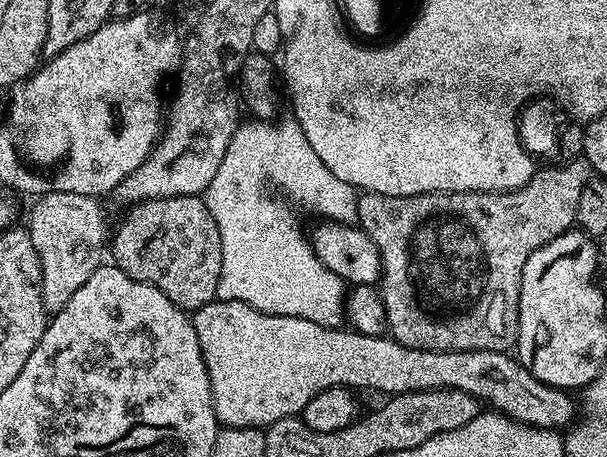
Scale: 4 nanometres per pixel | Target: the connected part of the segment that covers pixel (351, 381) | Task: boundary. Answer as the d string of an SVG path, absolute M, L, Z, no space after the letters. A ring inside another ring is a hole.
M215 298L212 302L202 305L197 311L191 312L190 318L194 325L194 333L198 333L198 345L202 349L204 364L208 370L210 411L214 416L215 422L217 419L217 424L226 427L259 427L261 429L266 429L274 421L282 421L283 419L291 419L299 416L306 409L306 405L310 405L310 401L313 397L318 397L318 393L322 393L331 387L346 387L349 389L369 387L372 391L385 391L383 394L388 397L401 395L402 393L410 393L411 391L441 391L442 389L454 389L462 393L470 393L475 399L480 400L481 404L487 405L491 410L498 411L501 415L510 417L514 421L541 427L547 431L567 428L578 415L577 400L575 403L575 401L572 400L575 398L573 398L569 392L559 391L556 387L551 387L542 381L538 381L538 377L534 377L521 365L519 358L513 357L511 354L502 351L427 351L426 349L414 349L413 347L402 345L397 339L385 337L384 335L370 337L369 335L363 335L351 329L345 329L343 326L323 327L322 325L314 325L314 321L306 321L302 317L267 315L258 309L254 309L248 303L234 301L233 299Z

